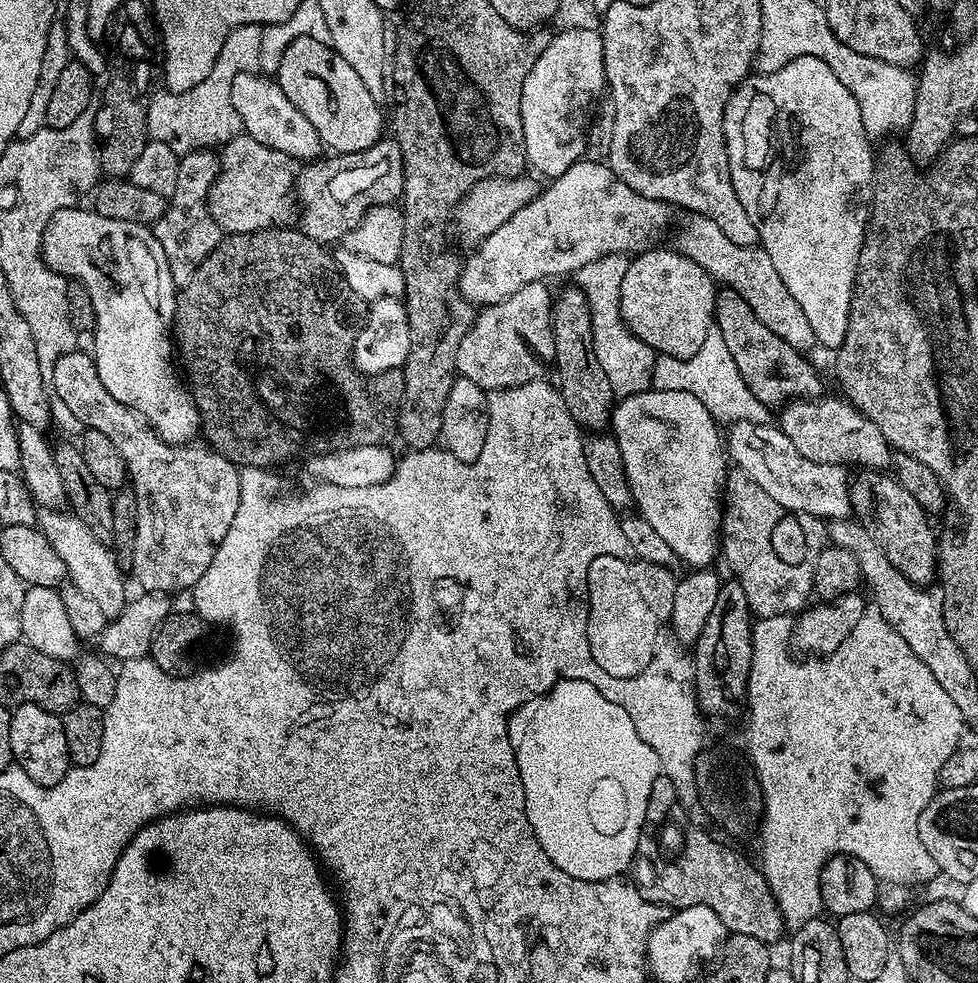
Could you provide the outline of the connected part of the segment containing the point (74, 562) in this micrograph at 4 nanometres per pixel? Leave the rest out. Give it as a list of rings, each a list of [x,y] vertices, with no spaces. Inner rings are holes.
[[[44,510],[39,513],[38,527],[54,546],[58,558],[68,571],[67,579],[71,587],[82,590],[96,605],[102,606],[102,614],[109,618],[122,614],[124,605],[130,599],[130,593],[124,589],[124,576],[113,549],[94,538],[93,532],[76,515],[68,510]]]

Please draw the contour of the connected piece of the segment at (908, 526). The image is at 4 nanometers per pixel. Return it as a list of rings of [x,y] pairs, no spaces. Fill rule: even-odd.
[[[860,470],[850,480],[852,512],[864,529],[882,546],[886,558],[898,566],[898,570],[912,584],[928,586],[938,576],[938,536],[932,533],[929,513],[918,506],[918,501],[907,492],[895,475],[881,474],[876,470]]]

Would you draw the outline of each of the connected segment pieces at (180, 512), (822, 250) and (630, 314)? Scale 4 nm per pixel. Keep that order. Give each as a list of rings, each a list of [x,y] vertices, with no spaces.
[[[77,350],[70,354],[66,354],[62,358],[58,358],[58,362],[54,366],[54,374],[50,381],[50,388],[54,393],[55,399],[59,401],[59,403],[61,400],[61,402],[68,407],[69,414],[72,415],[78,423],[84,424],[83,427],[85,429],[93,428],[94,430],[100,431],[102,434],[106,434],[106,438],[110,438],[110,442],[114,442],[114,446],[118,446],[118,450],[126,462],[130,484],[136,493],[136,501],[138,502],[136,545],[132,547],[132,566],[130,569],[130,576],[132,575],[133,578],[144,587],[141,589],[144,589],[147,593],[173,594],[172,592],[178,591],[179,588],[185,588],[185,590],[194,588],[196,583],[201,580],[202,575],[204,575],[206,570],[210,568],[210,563],[214,560],[214,554],[217,553],[222,539],[226,538],[226,533],[230,530],[231,523],[234,522],[234,516],[238,510],[238,502],[241,500],[240,473],[237,465],[230,463],[228,459],[218,454],[209,445],[202,442],[189,442],[185,445],[166,443],[165,440],[157,435],[152,427],[148,426],[148,421],[145,420],[143,416],[139,416],[139,414],[137,414],[132,408],[122,406],[122,402],[118,402],[114,398],[114,394],[110,394],[106,390],[106,386],[102,384],[96,373],[95,359],[93,359],[89,353],[87,356],[83,350]]]
[[[806,56],[787,62],[780,70],[774,70],[768,75],[749,74],[739,87],[732,92],[732,96],[724,107],[724,141],[730,174],[734,182],[734,194],[738,202],[742,202],[742,210],[750,214],[750,222],[754,222],[754,230],[758,230],[759,247],[770,254],[770,262],[774,262],[774,270],[778,270],[778,278],[782,278],[786,290],[794,297],[794,302],[806,314],[810,322],[810,330],[814,330],[814,338],[822,349],[835,350],[842,346],[842,338],[846,338],[846,326],[851,320],[850,302],[852,288],[856,284],[856,270],[860,267],[860,251],[864,245],[864,230],[870,215],[869,201],[872,199],[874,183],[874,148],[870,137],[862,126],[862,110],[858,110],[858,102],[846,86],[838,82],[837,75],[820,57]]]
[[[653,246],[645,252],[635,253],[629,259],[626,278],[622,278],[620,309],[628,329],[642,342],[646,342],[646,346],[653,348],[659,355],[685,360],[702,350],[706,334],[713,331],[718,285],[690,257],[684,256],[675,247],[664,247]]]

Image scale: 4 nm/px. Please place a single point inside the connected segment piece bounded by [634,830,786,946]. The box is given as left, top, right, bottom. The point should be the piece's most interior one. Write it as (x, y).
(707, 875)

